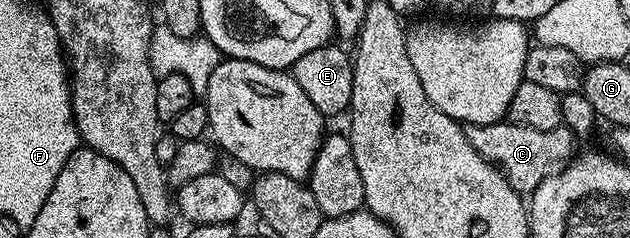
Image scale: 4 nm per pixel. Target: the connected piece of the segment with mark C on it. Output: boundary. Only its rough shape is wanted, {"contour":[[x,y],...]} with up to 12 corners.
{"contour":[[507,121],[464,127],[486,161],[521,193],[577,150],[566,126]]}

